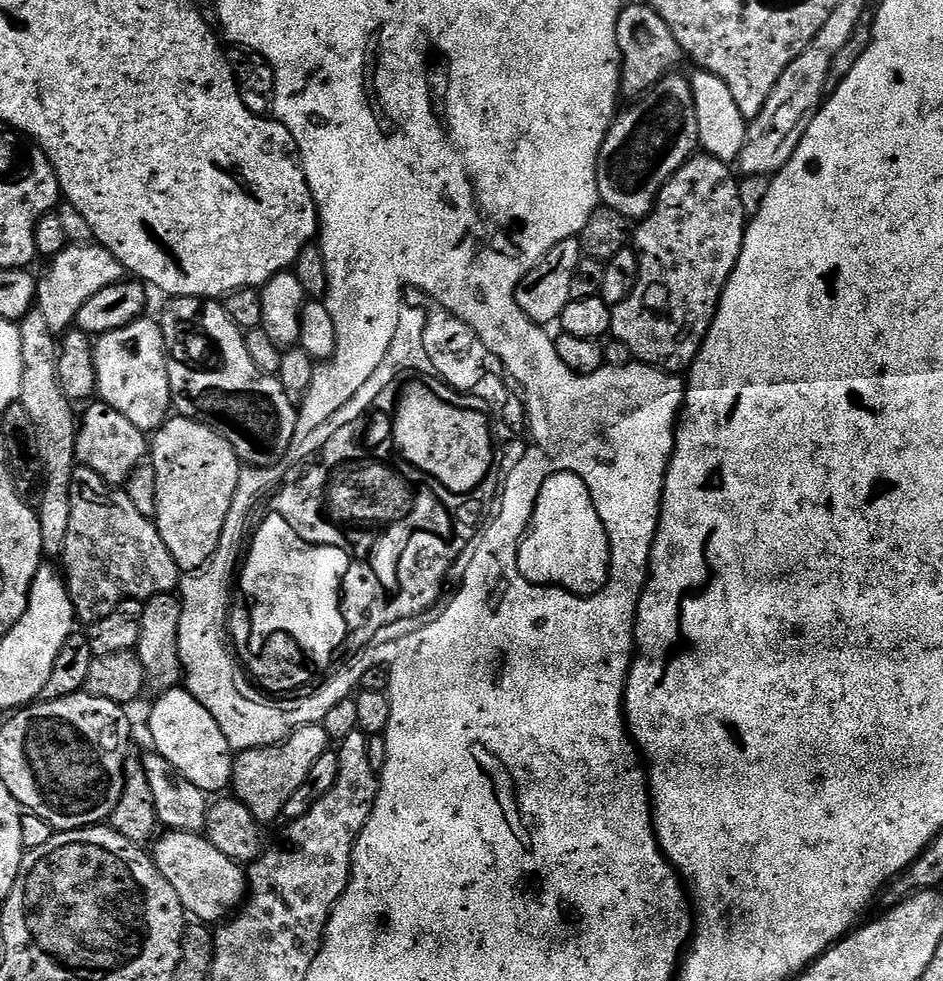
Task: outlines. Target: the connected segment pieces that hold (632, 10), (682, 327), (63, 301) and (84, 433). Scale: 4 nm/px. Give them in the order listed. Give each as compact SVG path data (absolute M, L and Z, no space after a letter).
M647 3L621 7L618 18L618 46L620 47L620 86L625 97L639 98L655 86L663 76L669 75L682 53L670 26L658 18L658 14Z
M691 156L666 186L662 186L650 215L635 225L634 247L640 267L638 286L634 286L626 302L613 307L610 333L611 339L621 340L628 347L633 361L661 368L664 372L684 374L704 345L726 282L742 254L744 229L750 219L749 213L744 213L744 196L736 181L737 173L732 171L729 165L713 156Z
M95 242L86 245L69 243L58 255L51 257L49 264L52 265L45 270L44 277L39 277L36 285L35 307L46 318L53 334L69 331L76 323L78 310L82 310L82 306L86 306L86 302L90 302L98 290L114 286L126 276L122 262L118 262L110 250Z
M92 402L79 417L76 434L76 463L79 467L94 470L98 478L113 486L127 485L130 474L139 464L145 463L150 452L149 437L134 422L126 419L126 414L118 414L106 403Z

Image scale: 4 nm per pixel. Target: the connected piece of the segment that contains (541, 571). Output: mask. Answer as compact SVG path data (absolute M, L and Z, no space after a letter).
M559 472L543 483L516 561L519 573L527 581L561 588L574 596L593 596L608 584L611 564L609 535L594 509L584 479L573 472Z

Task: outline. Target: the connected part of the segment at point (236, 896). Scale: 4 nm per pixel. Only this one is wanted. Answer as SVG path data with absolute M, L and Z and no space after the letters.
M171 830L163 834L165 836L161 835L154 844L156 869L174 886L174 894L178 894L185 913L189 917L197 916L200 919L197 921L204 926L216 926L229 919L246 899L245 869L226 858L222 850L214 850L203 834Z

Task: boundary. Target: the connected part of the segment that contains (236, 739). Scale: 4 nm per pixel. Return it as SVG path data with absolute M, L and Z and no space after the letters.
M280 466L275 468L245 467L241 471L238 490L234 494L234 502L230 506L230 514L226 514L226 523L222 526L222 537L218 538L218 550L208 561L203 571L199 574L185 575L178 585L178 596L182 601L182 618L178 622L178 650L180 651L180 665L184 667L183 683L192 692L194 698L200 700L206 710L213 715L214 721L218 722L230 748L236 754L255 748L265 748L271 744L280 744L288 737L293 728L298 728L301 724L323 722L326 718L326 710L331 710L337 702L349 699L353 695L352 691L357 691L360 688L356 676L362 676L364 668L370 668L372 665L372 656L364 656L364 660L356 660L356 664L352 664L352 668L348 668L348 672L340 672L339 676L336 676L336 680L333 680L332 684L328 684L327 688L322 690L314 688L309 691L309 696L304 696L301 700L294 701L293 704L275 704L272 700L259 700L258 697L248 693L248 688L244 685L244 676L236 669L236 664L232 661L231 654L228 653L228 644L224 641L224 623L228 620L228 599L232 596L232 575L238 572L238 568L234 564L236 546L245 536L242 518L249 514L252 501L257 499L266 489L272 488L275 480L282 475L283 470Z

